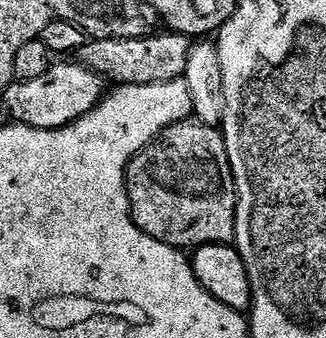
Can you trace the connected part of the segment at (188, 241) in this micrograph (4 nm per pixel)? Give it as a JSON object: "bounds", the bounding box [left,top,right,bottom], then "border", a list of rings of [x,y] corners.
{"bounds":[128,118,236,250],"border":[[[195,118],[171,124],[128,164],[132,220],[147,236],[181,250],[229,243],[236,235],[236,182],[219,127]]]}

